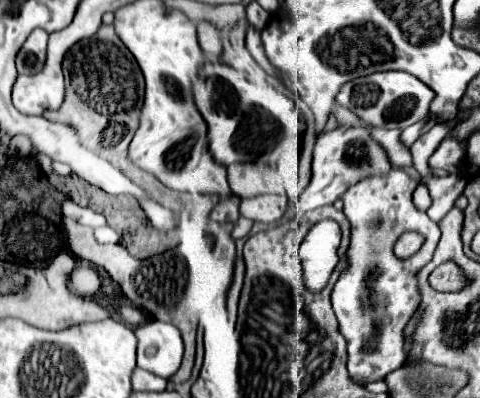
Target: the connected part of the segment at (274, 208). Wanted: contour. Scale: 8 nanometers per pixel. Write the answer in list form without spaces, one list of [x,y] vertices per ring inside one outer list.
[[[263,194],[263,196],[249,198],[249,200],[241,200],[239,212],[243,218],[249,218],[253,222],[275,224],[275,222],[279,222],[279,218],[283,218],[287,214],[287,208],[289,208],[287,196]]]

